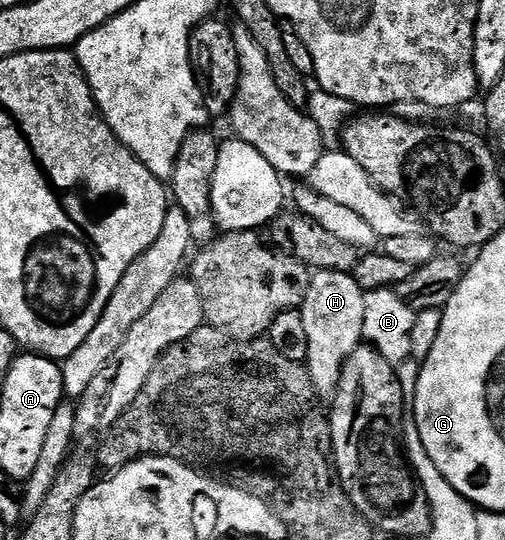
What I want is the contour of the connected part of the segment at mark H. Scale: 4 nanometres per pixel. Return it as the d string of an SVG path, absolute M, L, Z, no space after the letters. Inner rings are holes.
M321 269L311 278L311 286L303 300L301 312L309 338L305 364L320 398L334 398L335 392L339 390L345 359L364 340L365 297L365 290L355 282L351 273Z

